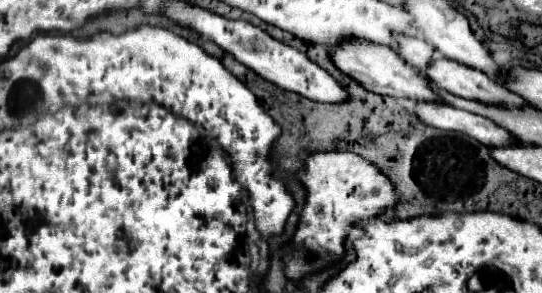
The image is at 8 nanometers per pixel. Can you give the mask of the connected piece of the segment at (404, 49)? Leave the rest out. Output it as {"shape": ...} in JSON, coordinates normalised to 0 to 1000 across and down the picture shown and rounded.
{"shape":[[[725,116],[729,137],[729,177],[747,198],[751,218],[758,218],[769,239],[784,239],[792,205],[803,191],[803,171],[777,130],[758,130],[751,116]]]}

